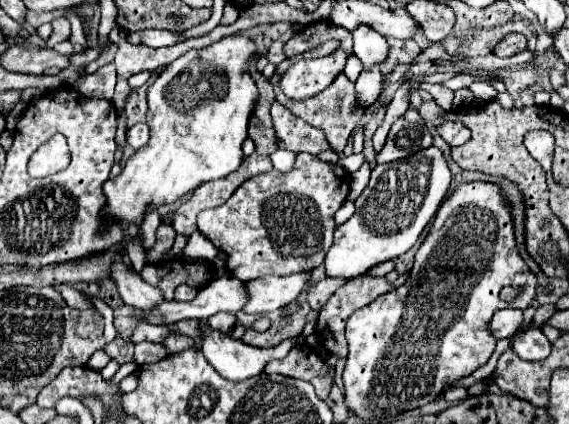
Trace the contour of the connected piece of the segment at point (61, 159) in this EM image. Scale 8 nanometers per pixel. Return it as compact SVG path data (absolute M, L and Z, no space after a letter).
M57 134L31 156L27 170L33 178L45 178L67 166L69 166L69 148L65 138Z

